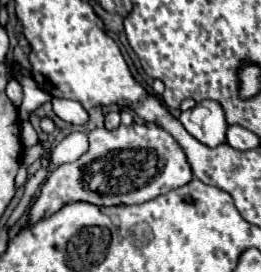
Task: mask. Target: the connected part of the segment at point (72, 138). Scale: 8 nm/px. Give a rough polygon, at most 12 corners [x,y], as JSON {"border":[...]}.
{"border":[[73,132],[51,152],[55,166],[87,152],[87,134]]}

